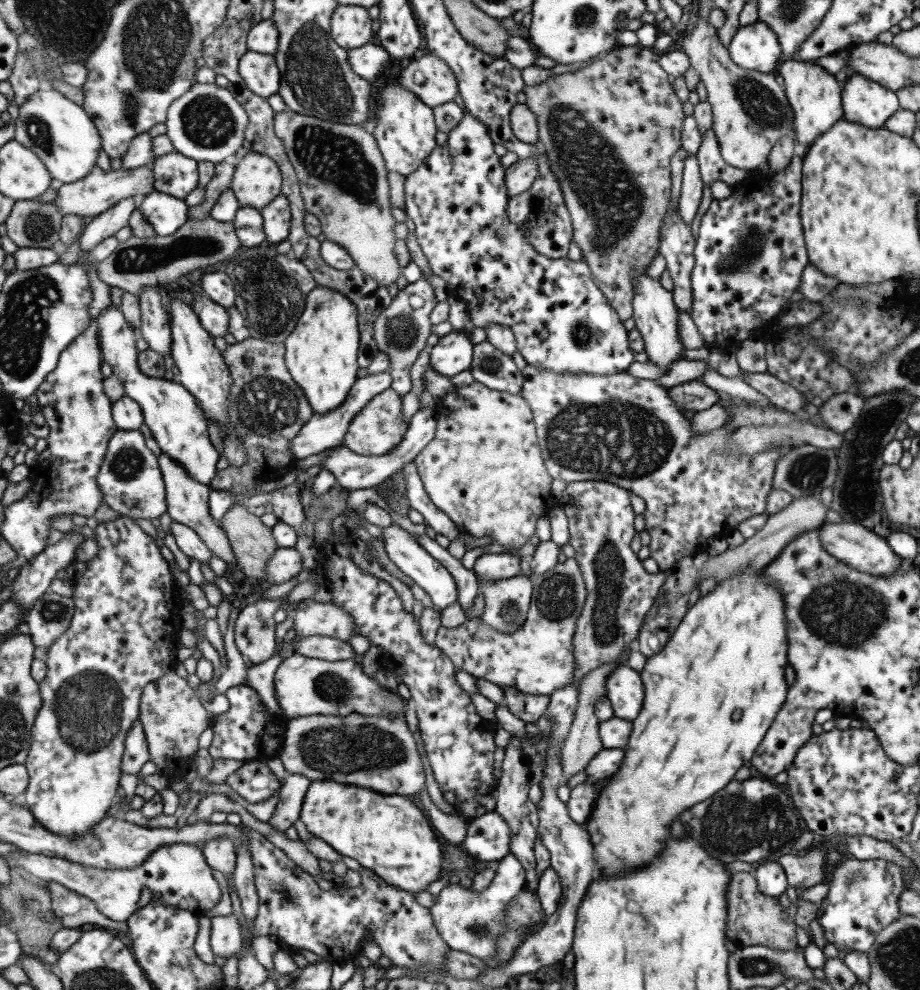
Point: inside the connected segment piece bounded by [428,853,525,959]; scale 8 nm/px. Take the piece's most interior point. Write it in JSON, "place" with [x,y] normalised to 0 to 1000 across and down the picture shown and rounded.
{"place":[512,934]}

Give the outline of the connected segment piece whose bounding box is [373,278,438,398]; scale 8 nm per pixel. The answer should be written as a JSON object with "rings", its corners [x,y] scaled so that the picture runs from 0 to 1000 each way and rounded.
{"rings":[[[455,281],[451,285],[442,286],[437,292],[433,293],[425,302],[423,309],[417,311],[409,320],[405,325],[405,344],[408,344],[408,352],[411,357],[421,359],[423,363],[422,373],[425,373],[425,394],[427,394],[435,402],[440,400],[441,397],[447,395],[447,383],[445,383],[445,374],[447,369],[453,364],[455,356],[462,351],[464,340],[470,337],[468,325],[466,325],[466,316],[476,305],[473,303],[471,293],[462,282]]]}

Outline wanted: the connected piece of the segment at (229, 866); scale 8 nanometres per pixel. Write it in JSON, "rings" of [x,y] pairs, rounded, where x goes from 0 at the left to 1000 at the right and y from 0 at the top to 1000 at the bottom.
{"rings":[[[245,846],[230,847],[220,854],[218,862],[225,876],[238,880],[245,886],[249,897],[249,884],[253,882],[257,868],[253,852]]]}

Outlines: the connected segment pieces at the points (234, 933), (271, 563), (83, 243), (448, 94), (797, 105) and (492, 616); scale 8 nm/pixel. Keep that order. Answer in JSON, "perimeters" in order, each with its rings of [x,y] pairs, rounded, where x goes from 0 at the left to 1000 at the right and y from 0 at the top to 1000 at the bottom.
{"perimeters":[[[[253,920],[246,925],[228,926],[227,958],[236,970],[262,962],[262,944],[261,931]]],[[[318,552],[316,554],[302,554],[297,562],[288,571],[287,584],[283,588],[291,588],[293,591],[300,591],[312,588],[314,585],[325,580],[328,575],[327,561]]],[[[143,199],[129,203],[121,208],[116,215],[109,216],[91,230],[86,240],[88,256],[99,256],[105,247],[128,234],[134,227],[138,227],[141,216],[149,210],[151,200]]],[[[464,55],[435,66],[430,82],[458,103],[471,109],[498,101],[497,82],[490,70],[473,55]]],[[[854,59],[845,66],[841,74],[851,79],[852,96],[855,98],[857,107],[862,112],[861,137],[875,147],[879,147],[886,139],[902,130],[915,119],[913,104],[914,84],[904,75],[895,71],[893,67],[882,62],[867,62]]],[[[571,581],[521,590],[527,611],[522,625],[536,636],[555,640],[568,630],[577,609],[578,590]]]]}

